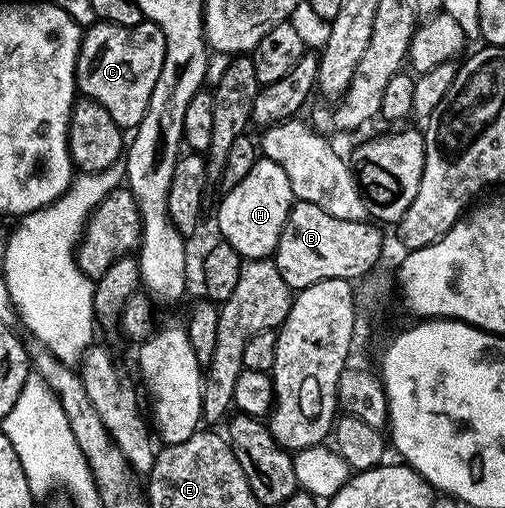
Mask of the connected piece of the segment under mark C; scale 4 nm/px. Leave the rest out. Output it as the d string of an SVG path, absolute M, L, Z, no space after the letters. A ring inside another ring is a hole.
M143 19L137 25L132 25L131 27L113 25L110 21L97 21L84 30L81 38L81 46L79 47L79 55L77 56L77 88L84 96L90 97L95 103L107 107L111 119L115 119L115 123L122 131L132 131L136 129L137 124L143 119L143 115L147 111L147 103L151 103L151 91L155 91L155 83L159 83L159 71L163 71L164 62L165 36L159 26L154 25L152 21Z

